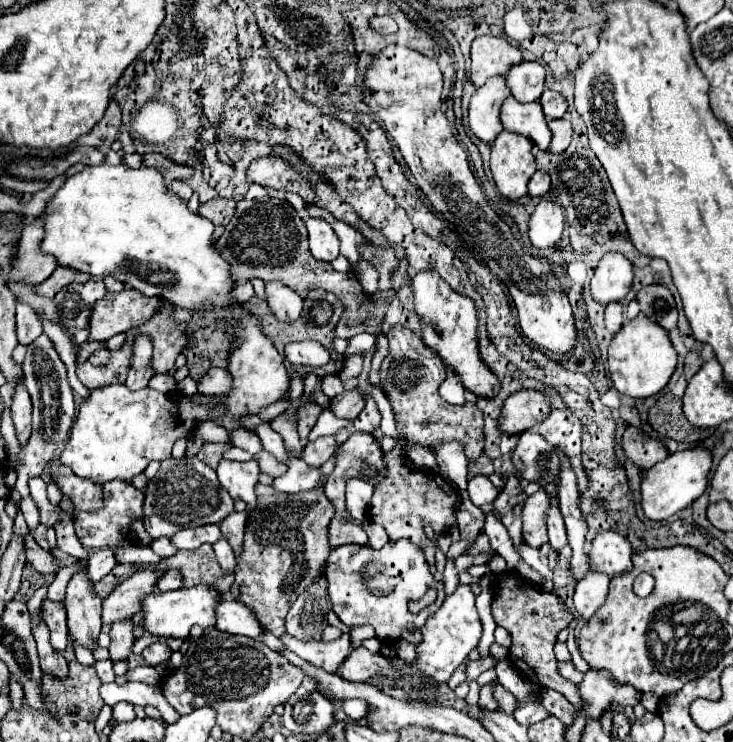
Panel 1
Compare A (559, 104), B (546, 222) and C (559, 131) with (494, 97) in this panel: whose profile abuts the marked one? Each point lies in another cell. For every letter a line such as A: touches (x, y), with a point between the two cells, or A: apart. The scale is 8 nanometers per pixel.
A: apart
B: apart
C: apart

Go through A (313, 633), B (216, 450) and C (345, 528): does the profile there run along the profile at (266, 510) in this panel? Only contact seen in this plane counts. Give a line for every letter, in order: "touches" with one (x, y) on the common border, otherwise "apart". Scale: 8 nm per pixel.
A: touches (294, 601)
B: apart
C: touches (327, 533)

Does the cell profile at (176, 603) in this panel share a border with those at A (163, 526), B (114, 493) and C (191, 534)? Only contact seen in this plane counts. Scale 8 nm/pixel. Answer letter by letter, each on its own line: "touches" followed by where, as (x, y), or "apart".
A: apart
B: apart
C: apart

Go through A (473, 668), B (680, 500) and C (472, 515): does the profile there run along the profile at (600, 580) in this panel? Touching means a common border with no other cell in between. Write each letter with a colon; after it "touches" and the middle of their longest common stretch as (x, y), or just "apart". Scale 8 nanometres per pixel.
A: apart
B: apart
C: apart

